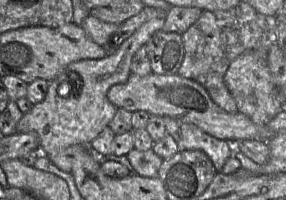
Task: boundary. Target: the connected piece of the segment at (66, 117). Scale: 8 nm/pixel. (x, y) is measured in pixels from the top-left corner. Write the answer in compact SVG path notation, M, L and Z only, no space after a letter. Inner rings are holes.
M157 17L143 23L117 50L109 52L102 59L85 59L69 64L52 81L42 102L33 105L17 124L17 133L36 133L40 140L41 152L45 155L57 153L72 145L89 144L107 127L118 108L107 98L108 90L115 84L125 83L131 72L131 61L139 48L159 30L162 30L164 18ZM79 80L79 86L77 83ZM69 81L75 85L76 93L69 98L61 97L59 86Z

